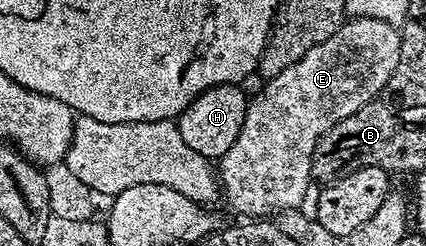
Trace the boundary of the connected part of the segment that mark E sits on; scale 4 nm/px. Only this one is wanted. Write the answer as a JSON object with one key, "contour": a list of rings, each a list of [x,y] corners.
{"contour":[[[349,17],[344,25],[338,28],[338,32],[334,32],[334,36],[330,36],[330,40],[322,40],[322,44],[314,44],[314,48],[310,48],[310,52],[306,52],[306,56],[302,60],[298,60],[298,64],[290,64],[290,68],[278,72],[278,76],[267,79],[263,83],[264,87],[261,88],[260,95],[249,101],[246,120],[242,124],[242,132],[238,132],[238,140],[234,140],[230,152],[226,152],[223,158],[219,159],[218,178],[222,183],[222,198],[225,198],[238,213],[244,214],[240,216],[272,216],[272,213],[275,215],[277,212],[303,207],[304,197],[308,194],[308,185],[313,185],[314,182],[312,158],[316,155],[316,146],[320,143],[321,136],[330,132],[330,128],[334,128],[334,124],[338,124],[346,116],[354,116],[354,112],[358,112],[358,108],[370,104],[370,100],[379,96],[382,88],[390,80],[390,76],[394,76],[394,68],[398,68],[401,41],[401,31],[391,22],[382,18]]]}

